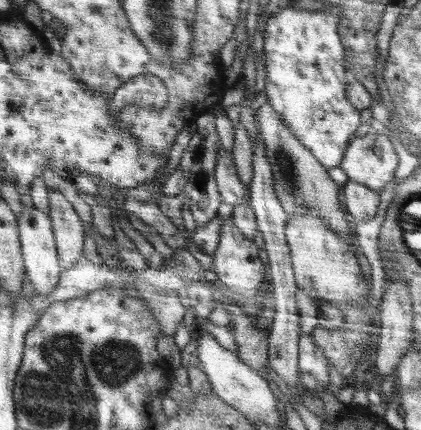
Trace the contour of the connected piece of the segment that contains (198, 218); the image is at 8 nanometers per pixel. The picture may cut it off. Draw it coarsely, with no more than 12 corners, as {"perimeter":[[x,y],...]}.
{"perimeter":[[212,110],[192,135],[166,185],[188,193],[198,225],[223,203],[214,179],[219,137]]}

